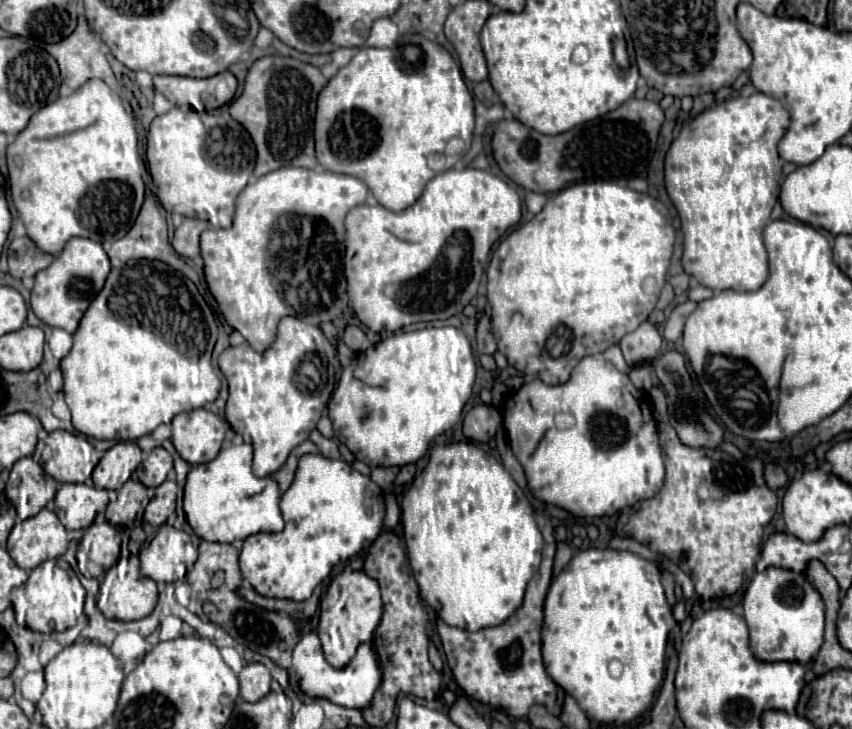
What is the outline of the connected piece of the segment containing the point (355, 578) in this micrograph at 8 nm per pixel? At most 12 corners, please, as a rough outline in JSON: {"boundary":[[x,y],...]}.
{"boundary":[[363,571],[335,575],[317,627],[335,669],[373,637],[383,603]]}

